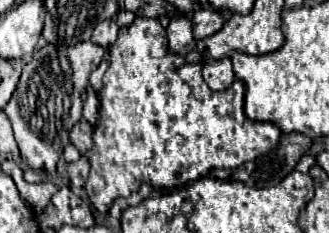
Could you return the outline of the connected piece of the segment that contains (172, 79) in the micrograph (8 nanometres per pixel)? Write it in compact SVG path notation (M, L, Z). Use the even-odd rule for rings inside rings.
M136 18L132 22L130 28L120 28L120 34L118 34L118 40L108 48L110 52L110 68L106 70L104 74L104 84L102 88L98 90L98 100L100 100L100 110L98 110L98 124L94 126L94 132L92 132L92 148L88 152L84 152L82 156L88 158L90 162L90 174L88 174L88 180L86 180L86 194L90 198L90 202L94 204L94 208L106 216L112 202L120 196L128 198L132 192L140 190L142 184L150 184L154 190L164 190L164 188L176 188L176 186L182 186L182 184L188 184L188 182L194 182L202 176L208 176L210 170L214 168L238 168L240 164L248 162L248 160L254 160L262 154L266 154L270 148L274 148L274 144L278 144L278 138L280 138L280 130L278 126L274 126L272 122L256 122L256 120L250 120L246 114L244 114L244 94L246 94L246 88L244 88L244 82L242 80L234 80L226 90L222 92L214 92L208 88L208 84L202 80L202 66L200 64L188 64L184 60L184 56L180 54L174 54L170 52L168 48L168 38L166 38L166 30L162 28L162 24L154 18Z

